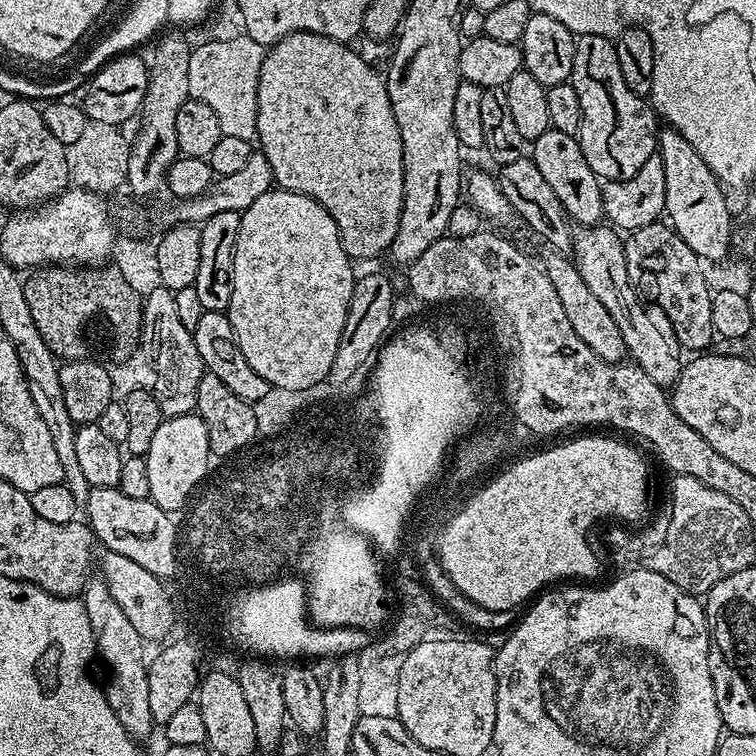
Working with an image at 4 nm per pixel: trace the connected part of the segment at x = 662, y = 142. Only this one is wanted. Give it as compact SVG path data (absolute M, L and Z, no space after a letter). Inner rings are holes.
M664 126L659 129L658 154L662 158L662 170L666 170L664 210L667 223L701 261L723 261L732 247L733 225L720 181L710 166L702 162L702 154L698 154L698 150L694 150L694 146L690 146L690 142L686 142L676 128Z

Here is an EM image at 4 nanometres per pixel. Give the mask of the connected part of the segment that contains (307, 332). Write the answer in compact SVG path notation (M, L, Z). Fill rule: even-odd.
M273 190L262 194L262 198L257 198L247 210L240 213L238 242L234 250L230 306L227 313L230 318L230 326L234 326L234 338L242 350L242 354L246 354L246 362L250 362L250 366L254 366L254 370L258 370L258 374L262 374L262 378L266 378L266 382L270 386L298 390L304 394L307 393L307 388L312 388L315 384L322 382L324 384L328 380L331 366L334 363L334 354L337 353L338 340L342 336L343 326L346 323L351 294L358 277L356 272L352 273L352 267L354 267L354 261L351 256L346 254L334 218L330 218L330 214L325 210L323 204L319 204L317 200L311 200L309 196L303 196L297 192Z

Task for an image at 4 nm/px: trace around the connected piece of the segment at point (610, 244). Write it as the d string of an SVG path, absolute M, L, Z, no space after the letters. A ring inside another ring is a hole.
M584 226L579 231L573 235L571 255L583 281L614 318L631 363L646 370L646 375L654 378L661 388L671 389L680 376L682 349L674 334L674 326L670 326L670 318L666 318L666 310L645 302L634 287L626 270L624 240L617 229L611 226Z

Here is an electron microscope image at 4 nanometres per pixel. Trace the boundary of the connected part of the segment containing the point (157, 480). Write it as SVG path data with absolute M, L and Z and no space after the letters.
M189 414L164 419L150 441L147 456L144 457L146 470L150 474L152 501L169 514L176 514L180 507L183 509L193 499L197 489L205 483L209 475L208 460L210 461L210 438L200 416Z

